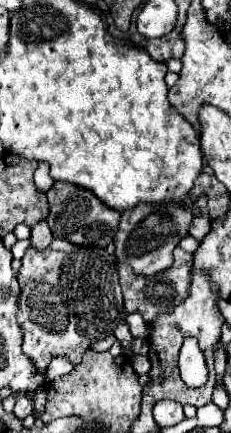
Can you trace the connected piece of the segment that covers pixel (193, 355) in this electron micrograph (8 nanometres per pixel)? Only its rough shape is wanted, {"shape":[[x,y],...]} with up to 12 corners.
{"shape":[[193,337],[181,347],[181,377],[189,387],[207,381],[205,357]]}

